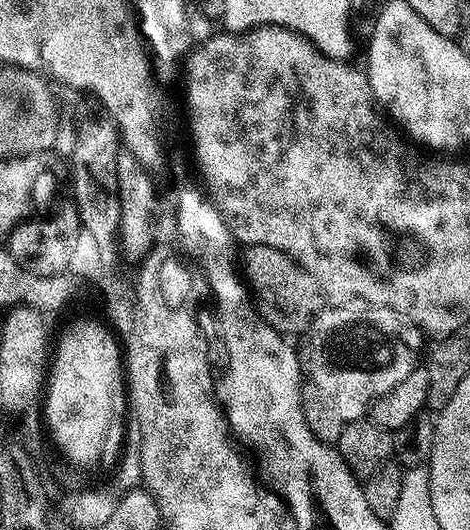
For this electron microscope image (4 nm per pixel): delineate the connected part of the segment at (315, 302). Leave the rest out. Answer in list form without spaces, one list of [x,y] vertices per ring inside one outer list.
[[[251,246],[245,252],[247,254],[244,278],[263,320],[283,336],[305,335],[312,320],[324,308],[324,295],[320,284],[316,284],[314,277],[304,272],[304,268],[300,268],[295,259],[289,258],[287,254],[276,248]]]

